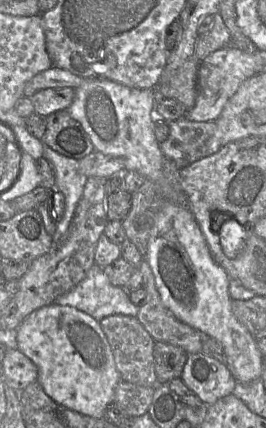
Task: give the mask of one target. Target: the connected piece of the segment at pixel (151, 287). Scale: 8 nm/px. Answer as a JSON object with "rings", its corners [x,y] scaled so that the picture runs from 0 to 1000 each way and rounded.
{"rings":[[[538,603],[519,631],[538,645],[553,706],[530,715],[515,745],[583,799],[620,799],[692,815],[707,827],[759,822],[786,783],[677,750],[620,717],[583,666],[583,650],[553,607]]]}

